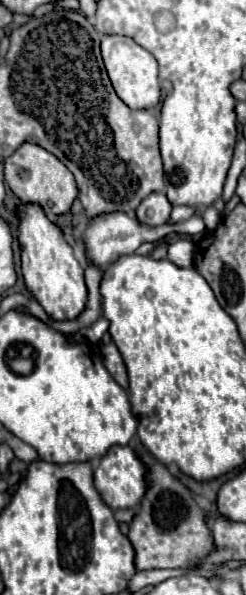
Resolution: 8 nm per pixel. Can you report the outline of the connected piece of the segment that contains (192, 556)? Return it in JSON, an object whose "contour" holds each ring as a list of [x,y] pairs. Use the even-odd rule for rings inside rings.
{"contour":[[[141,451],[141,457],[149,467],[147,477],[149,477],[151,487],[147,489],[147,493],[141,501],[139,515],[133,519],[133,523],[129,527],[129,541],[135,549],[135,569],[145,571],[145,569],[185,569],[185,567],[191,567],[195,561],[207,557],[213,551],[213,539],[211,539],[209,527],[205,525],[205,515],[197,507],[193,493],[185,485],[181,485],[179,479],[175,479],[163,465],[153,463],[143,451]]]}

